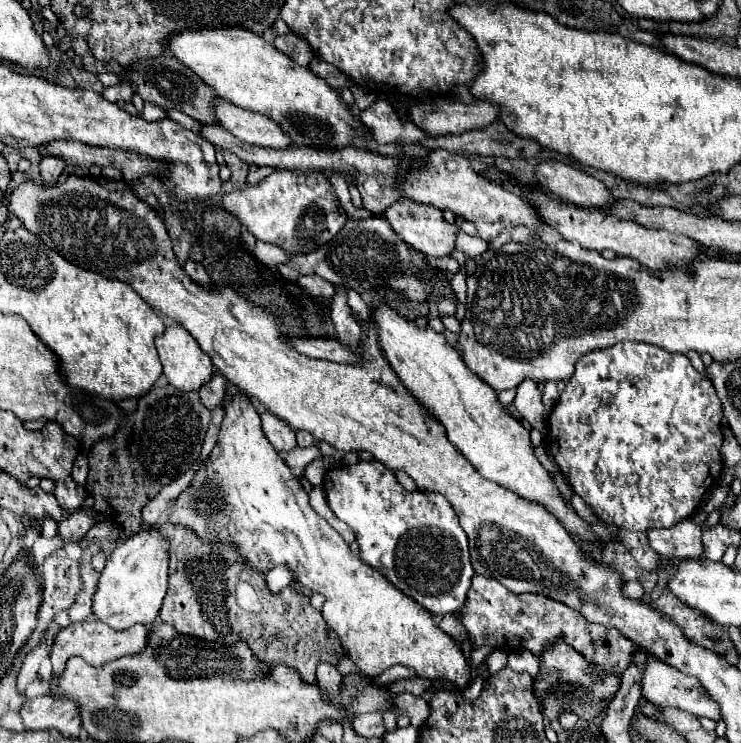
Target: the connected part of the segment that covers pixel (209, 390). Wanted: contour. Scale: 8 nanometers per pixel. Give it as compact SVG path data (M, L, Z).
M214 371L214 377L200 387L198 395L200 395L202 405L206 405L208 409L214 409L216 405L220 405L224 401L224 395L226 395L226 379L218 371Z

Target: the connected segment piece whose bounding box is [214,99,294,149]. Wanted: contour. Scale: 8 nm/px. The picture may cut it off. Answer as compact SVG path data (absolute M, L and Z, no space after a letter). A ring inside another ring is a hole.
M216 99L214 109L220 127L230 131L234 137L242 139L244 143L256 147L270 147L270 149L288 149L294 145L292 139L280 129L280 125L270 121L270 117L262 117L260 113L238 109L234 103L226 99Z

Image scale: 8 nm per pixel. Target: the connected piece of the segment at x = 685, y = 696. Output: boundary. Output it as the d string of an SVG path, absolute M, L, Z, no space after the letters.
M648 655L648 661L644 665L644 673L642 673L640 683L642 683L642 697L648 703L656 705L656 707L678 707L678 709L688 711L688 713L692 713L696 717L708 717L708 719L714 719L714 721L720 719L716 701L702 689L698 679L674 671L672 667L668 667L666 663L654 659L652 655Z

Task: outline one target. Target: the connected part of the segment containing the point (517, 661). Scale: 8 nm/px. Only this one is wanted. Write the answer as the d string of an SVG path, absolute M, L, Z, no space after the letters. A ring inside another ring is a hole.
M512 651L512 653L510 653L510 659L508 659L508 665L510 665L514 671L528 673L534 681L538 679L540 661L538 661L534 655L530 655L528 651Z

